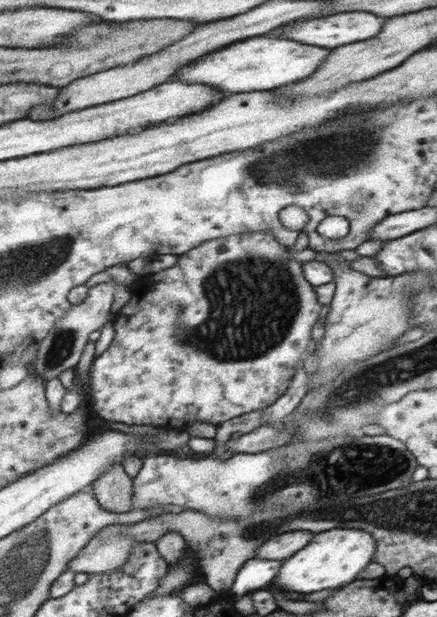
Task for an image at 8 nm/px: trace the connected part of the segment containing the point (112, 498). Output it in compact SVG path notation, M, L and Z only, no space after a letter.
M123 463L114 465L94 484L93 493L107 511L129 513L135 506L135 479L127 473Z

